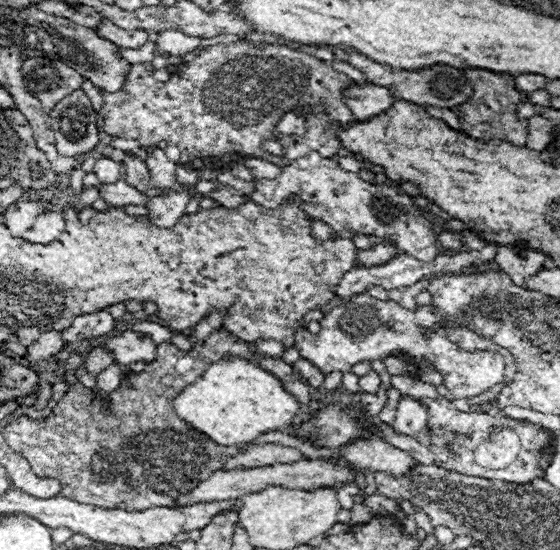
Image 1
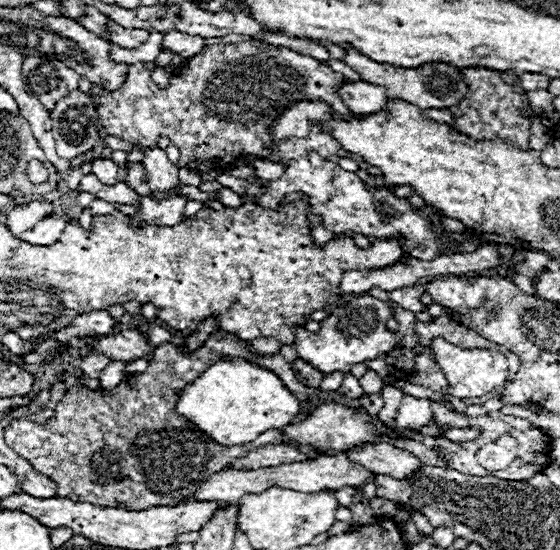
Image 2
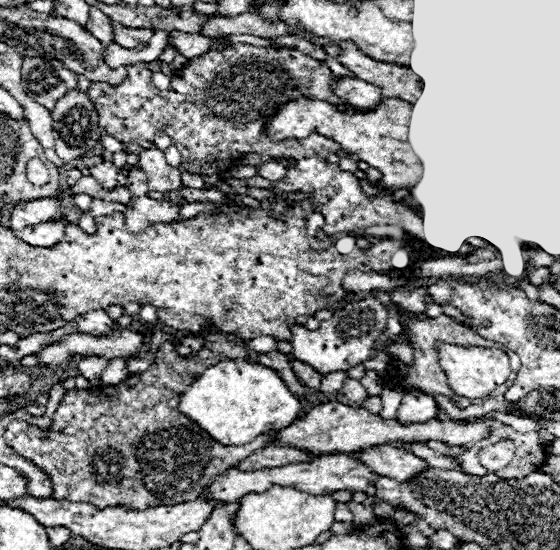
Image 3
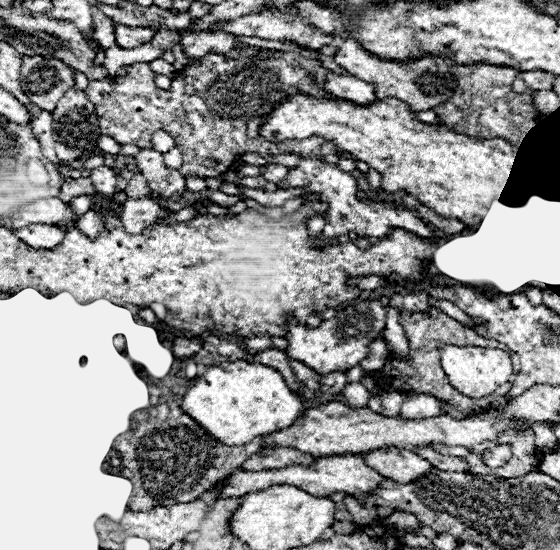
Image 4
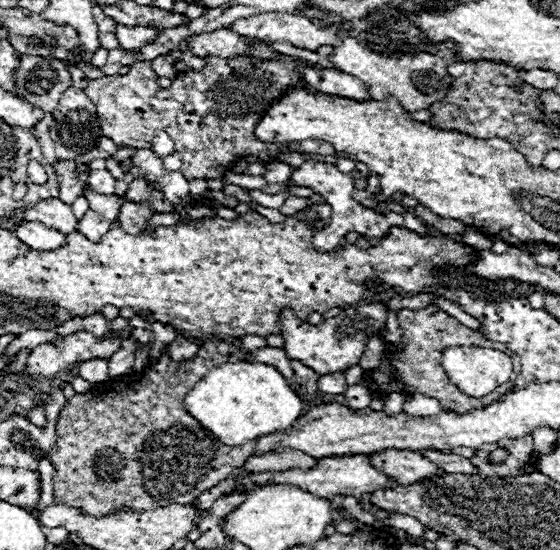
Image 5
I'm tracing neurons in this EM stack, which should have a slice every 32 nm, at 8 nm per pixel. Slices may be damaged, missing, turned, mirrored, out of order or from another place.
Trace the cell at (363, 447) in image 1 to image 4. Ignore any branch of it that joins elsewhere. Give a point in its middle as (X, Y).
(403, 466)

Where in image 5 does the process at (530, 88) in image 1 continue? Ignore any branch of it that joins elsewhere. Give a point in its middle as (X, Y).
(545, 81)

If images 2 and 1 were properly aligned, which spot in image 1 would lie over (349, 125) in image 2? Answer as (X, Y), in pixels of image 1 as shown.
(349, 125)

